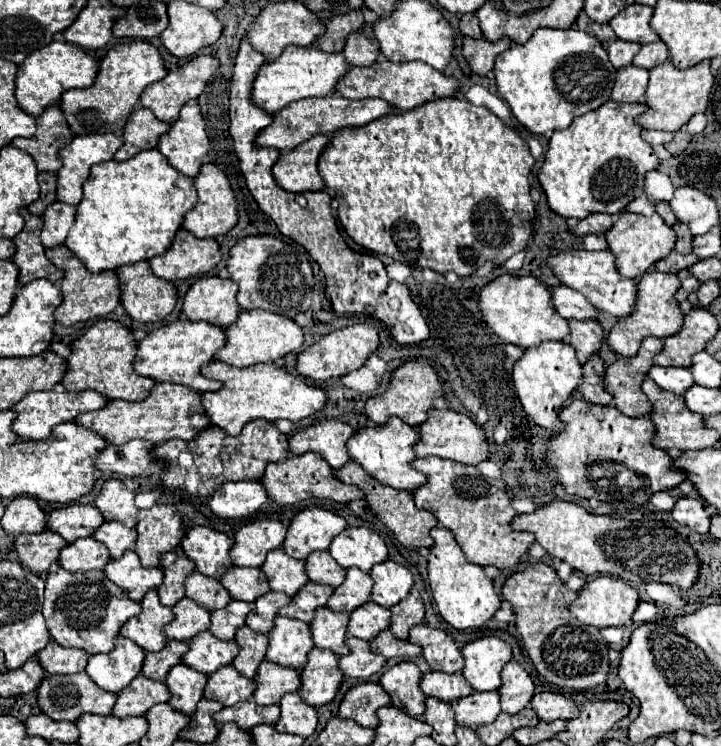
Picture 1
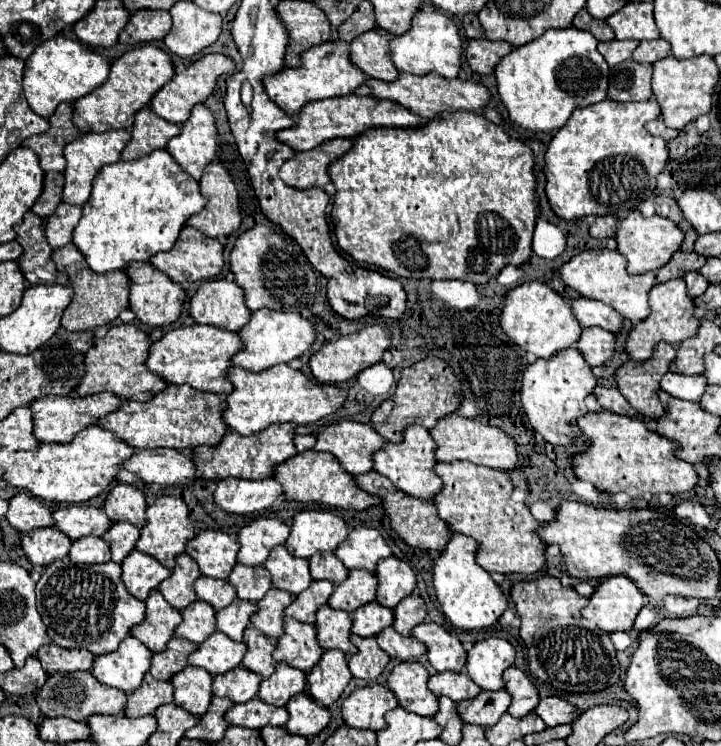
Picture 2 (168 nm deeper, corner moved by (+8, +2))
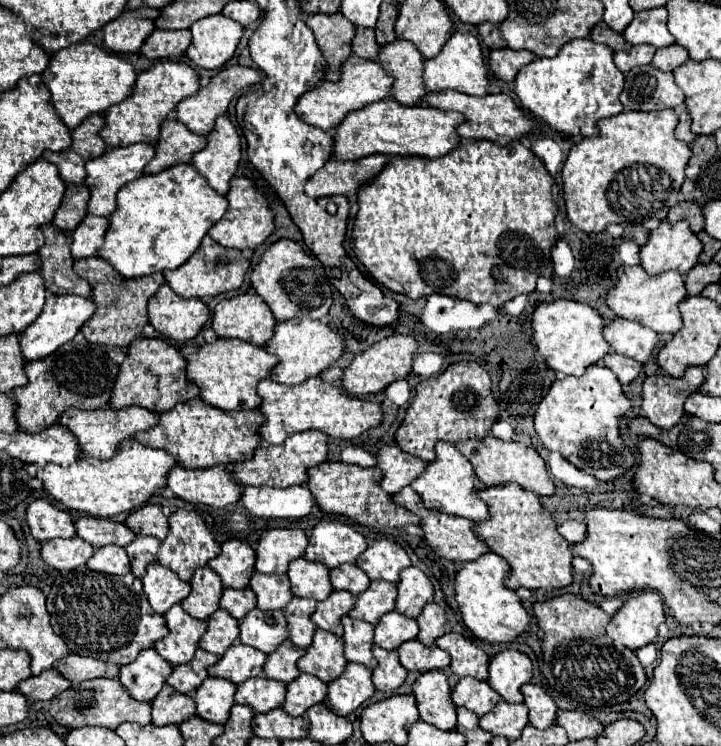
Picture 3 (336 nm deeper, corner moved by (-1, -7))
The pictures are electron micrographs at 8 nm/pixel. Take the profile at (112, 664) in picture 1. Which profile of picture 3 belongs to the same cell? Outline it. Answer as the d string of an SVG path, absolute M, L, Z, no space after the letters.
M151 647L141 651L141 655L137 655L133 663L121 667L119 681L127 687L133 699L153 701L165 685L171 671L173 665Z

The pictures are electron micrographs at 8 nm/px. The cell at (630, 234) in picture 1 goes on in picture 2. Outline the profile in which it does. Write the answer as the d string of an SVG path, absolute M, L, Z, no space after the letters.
M634 210L626 218L618 220L618 228L616 228L614 238L618 242L618 252L628 260L626 272L628 274L644 274L644 272L650 272L650 270L664 266L664 262L668 262L670 256L680 248L684 234L668 218L662 218L658 214L644 218L640 212Z

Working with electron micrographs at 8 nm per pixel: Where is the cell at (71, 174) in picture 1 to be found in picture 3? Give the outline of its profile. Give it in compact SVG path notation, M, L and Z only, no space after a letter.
M137 143L137 145L129 145L129 147L117 147L117 149L109 149L105 155L101 155L99 159L91 159L85 167L87 167L87 187L91 191L91 199L89 199L89 213L93 215L101 215L101 217L109 217L115 213L117 209L117 191L141 177L145 171L145 165L155 157L155 147L153 145L145 145L145 143Z

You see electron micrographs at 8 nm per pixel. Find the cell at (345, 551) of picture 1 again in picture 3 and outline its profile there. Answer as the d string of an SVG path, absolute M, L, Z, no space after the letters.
M389 539L375 541L365 553L357 557L357 565L369 575L369 579L383 579L389 583L399 583L401 569L409 567L409 555L405 549Z

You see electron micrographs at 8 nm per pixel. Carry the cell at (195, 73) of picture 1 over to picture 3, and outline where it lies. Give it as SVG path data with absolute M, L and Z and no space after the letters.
M233 65L233 67L227 67L223 71L219 71L211 83L203 89L199 89L197 95L181 101L177 105L177 119L181 123L185 123L193 133L197 135L209 135L209 131L213 131L215 127L215 119L223 113L227 113L227 107L229 103L233 101L233 97L239 95L239 91L255 85L255 83L261 83L261 73L257 69L251 69L251 67L243 67L243 65Z

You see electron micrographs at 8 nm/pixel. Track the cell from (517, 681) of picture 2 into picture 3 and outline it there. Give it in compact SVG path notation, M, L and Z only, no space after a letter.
M533 683L521 687L521 691L525 695L525 705L529 707L529 723L537 729L551 727L557 717L555 701L539 685Z

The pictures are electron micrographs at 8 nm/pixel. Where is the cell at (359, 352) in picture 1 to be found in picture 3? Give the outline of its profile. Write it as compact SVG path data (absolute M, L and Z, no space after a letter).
M391 335L353 359L353 363L343 371L343 387L347 389L349 395L357 395L357 397L381 393L393 381L405 379L411 373L415 351L417 351L417 341L411 335Z

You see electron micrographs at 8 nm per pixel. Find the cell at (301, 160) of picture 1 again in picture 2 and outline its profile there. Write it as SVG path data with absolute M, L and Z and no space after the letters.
M332 138L308 152L296 152L280 168L280 178L292 188L314 188L330 182L326 168L352 146L350 138Z

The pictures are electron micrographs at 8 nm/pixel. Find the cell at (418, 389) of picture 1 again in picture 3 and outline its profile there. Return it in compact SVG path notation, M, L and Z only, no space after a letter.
M479 363L449 365L441 375L429 377L415 387L415 397L407 409L405 421L399 427L395 439L397 445L431 463L435 461L435 443L459 443L467 439L485 439L491 435L493 423L499 419L499 405L491 391L491 377Z

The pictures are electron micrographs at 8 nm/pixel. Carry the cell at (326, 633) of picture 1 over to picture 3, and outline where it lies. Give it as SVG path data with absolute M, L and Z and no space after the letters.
M353 617L341 619L343 629L345 629L345 659L361 663L365 667L375 667L377 661L371 653L373 647L373 631L375 627L367 621L359 621Z

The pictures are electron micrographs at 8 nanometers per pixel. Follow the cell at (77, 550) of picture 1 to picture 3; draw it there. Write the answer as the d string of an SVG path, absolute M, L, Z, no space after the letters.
M119 545L99 547L93 555L93 559L89 559L87 567L91 571L99 571L99 573L107 573L107 575L125 575L131 571L129 557L127 557L125 549Z

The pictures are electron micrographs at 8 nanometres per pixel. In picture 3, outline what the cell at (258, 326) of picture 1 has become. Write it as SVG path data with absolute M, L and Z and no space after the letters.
M309 317L279 323L273 339L265 347L269 353L279 357L279 365L273 369L273 379L283 385L299 385L311 377L317 377L345 353L343 339L329 325Z

